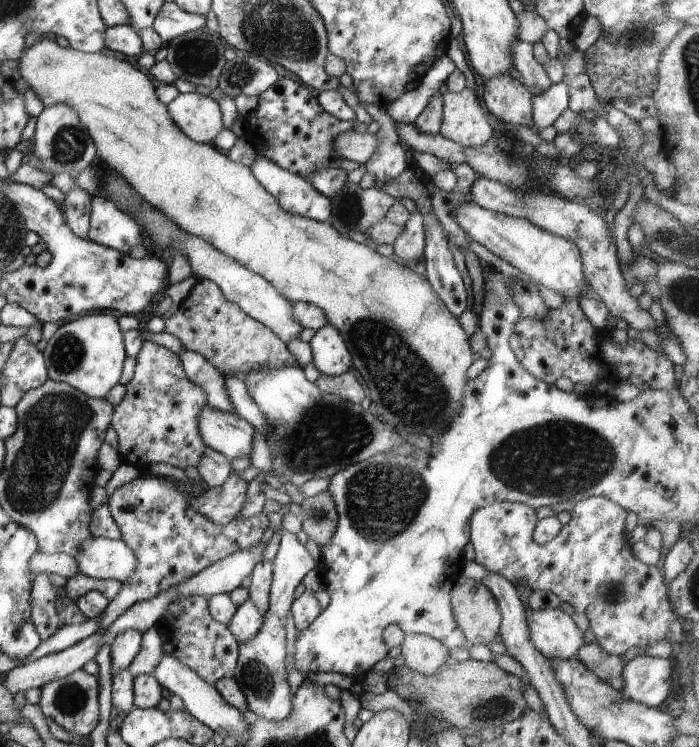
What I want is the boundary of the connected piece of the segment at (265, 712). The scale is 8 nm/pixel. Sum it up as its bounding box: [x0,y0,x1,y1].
[233,531,318,723]

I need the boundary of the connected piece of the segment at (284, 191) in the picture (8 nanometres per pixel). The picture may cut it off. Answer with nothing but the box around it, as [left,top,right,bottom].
[249,154,331,221]

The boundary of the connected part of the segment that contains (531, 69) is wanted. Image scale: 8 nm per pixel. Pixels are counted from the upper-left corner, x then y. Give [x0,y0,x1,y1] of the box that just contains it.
[509,41,552,95]

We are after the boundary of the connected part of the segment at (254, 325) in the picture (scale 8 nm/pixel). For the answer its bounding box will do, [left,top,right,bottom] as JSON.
[165,280,298,374]

